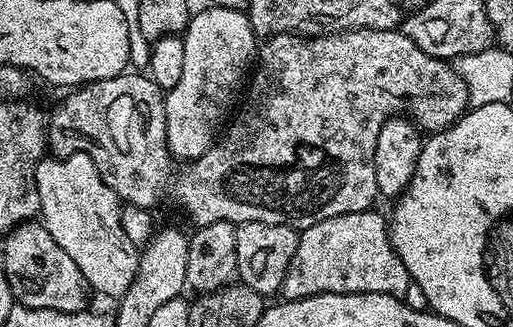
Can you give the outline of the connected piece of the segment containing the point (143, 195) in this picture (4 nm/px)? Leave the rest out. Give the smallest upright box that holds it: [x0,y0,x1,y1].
[47,29,468,232]

